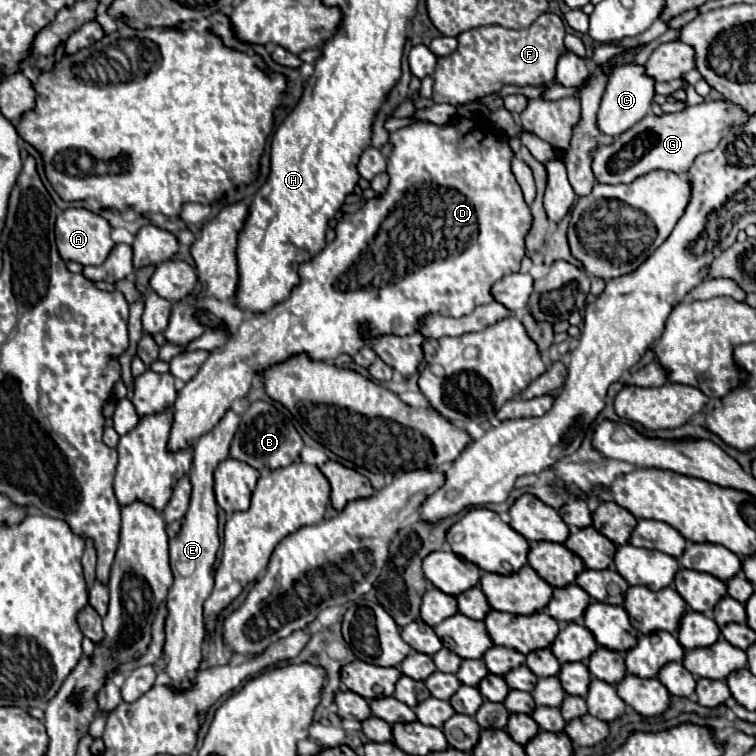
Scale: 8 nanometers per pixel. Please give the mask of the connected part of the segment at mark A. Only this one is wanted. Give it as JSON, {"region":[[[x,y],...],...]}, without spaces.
{"region":[[[67,208],[57,216],[57,222],[55,222],[55,242],[57,242],[57,250],[59,250],[61,258],[79,262],[83,266],[105,262],[105,258],[109,256],[109,252],[115,246],[115,242],[111,240],[109,234],[111,234],[109,222],[103,216],[93,214],[85,208]]]}

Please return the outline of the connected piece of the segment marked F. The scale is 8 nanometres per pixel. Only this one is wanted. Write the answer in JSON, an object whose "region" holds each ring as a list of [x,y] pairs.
{"region":[[[551,12],[541,14],[529,28],[523,30],[507,30],[503,26],[483,26],[467,30],[457,36],[457,50],[437,60],[431,100],[435,104],[447,102],[453,106],[461,106],[485,94],[499,92],[505,84],[541,86],[553,82],[557,58],[565,52],[563,38],[565,24],[561,16]]]}

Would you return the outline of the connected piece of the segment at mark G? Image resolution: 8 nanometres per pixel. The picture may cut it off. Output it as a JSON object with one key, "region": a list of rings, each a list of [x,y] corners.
{"region":[[[729,100],[701,102],[677,114],[651,114],[625,130],[625,134],[615,138],[613,144],[597,148],[591,160],[591,170],[601,184],[629,184],[653,170],[673,170],[683,174],[699,154],[713,150],[731,128],[745,124],[749,118],[751,114],[745,114],[741,106]]]}

